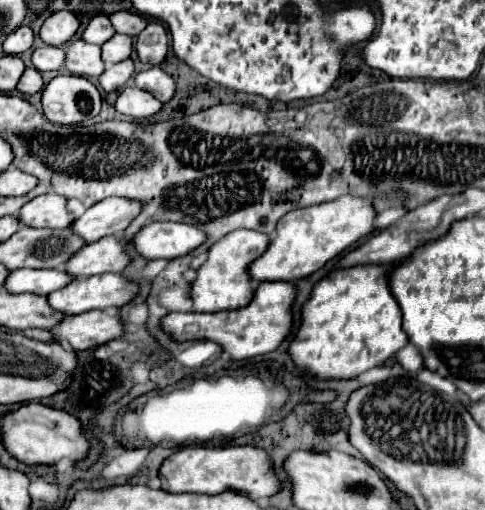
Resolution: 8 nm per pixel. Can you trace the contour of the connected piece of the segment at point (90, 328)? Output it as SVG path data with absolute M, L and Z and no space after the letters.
M90 310L84 314L64 318L54 330L58 342L70 344L74 350L88 350L108 344L124 334L120 310Z

